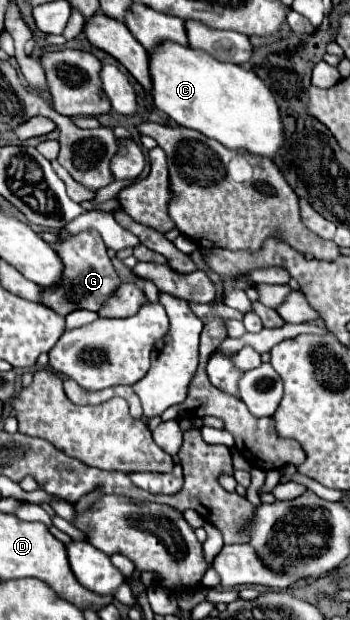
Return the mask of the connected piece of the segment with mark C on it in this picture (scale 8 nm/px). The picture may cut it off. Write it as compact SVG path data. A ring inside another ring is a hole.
M163 42L155 54L149 54L149 72L153 80L153 102L155 106L165 112L171 120L175 120L179 126L197 130L205 134L207 138L213 138L221 142L229 150L245 150L253 156L263 156L269 160L275 160L277 152L285 144L285 126L281 120L279 106L271 94L271 90L265 86L261 78L257 78L253 72L243 70L237 64L227 64L211 58L203 50L193 50L187 46L179 46L177 42Z

